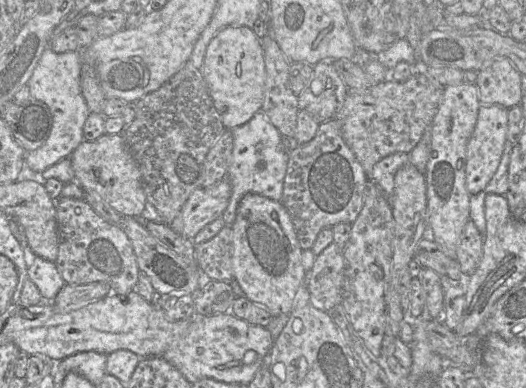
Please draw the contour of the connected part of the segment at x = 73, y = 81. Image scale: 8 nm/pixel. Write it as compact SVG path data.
M48 46L28 80L30 98L44 102L52 115L51 130L45 142L38 149L25 154L25 166L34 172L43 173L48 167L70 157L78 145L84 141L83 128L90 110L81 89L82 67L82 51L57 53Z

